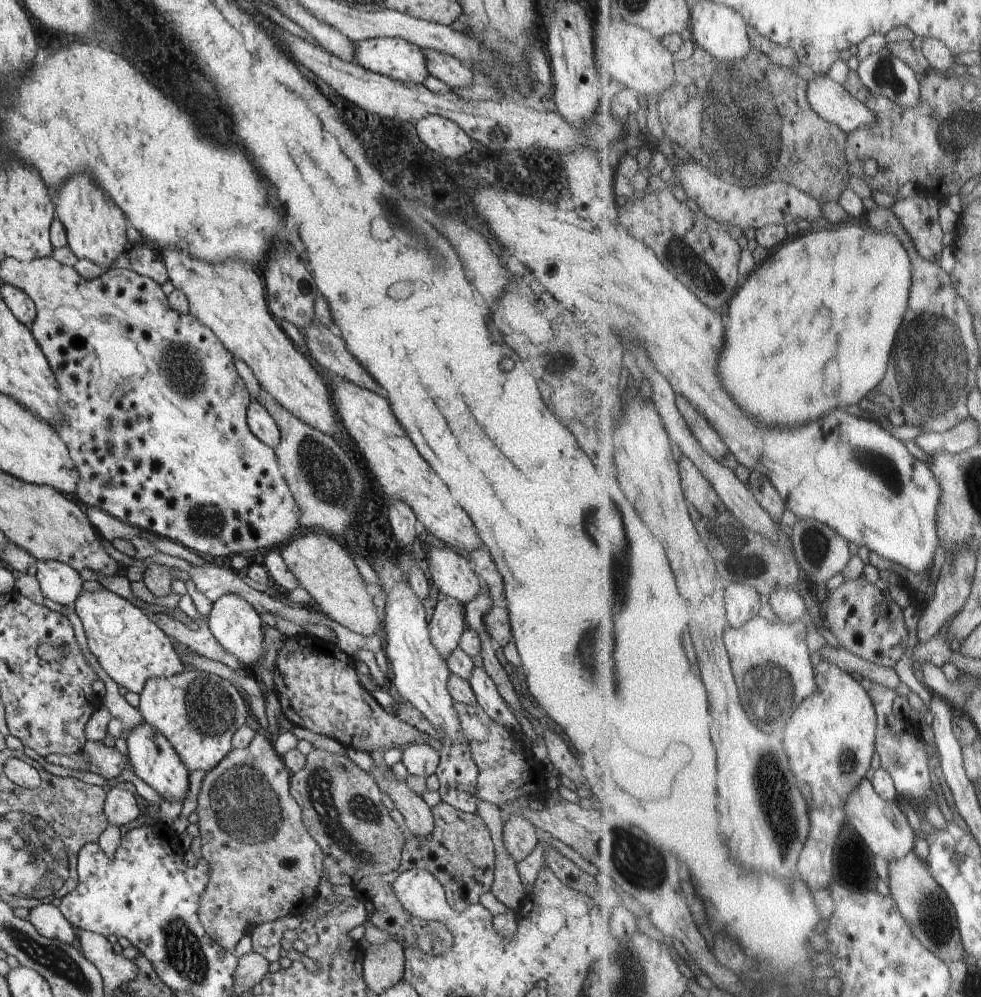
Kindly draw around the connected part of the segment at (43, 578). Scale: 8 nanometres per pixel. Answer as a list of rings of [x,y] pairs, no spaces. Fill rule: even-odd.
[[[36,560],[36,575],[46,598],[61,604],[71,606],[83,590],[80,573],[69,564],[56,560]]]

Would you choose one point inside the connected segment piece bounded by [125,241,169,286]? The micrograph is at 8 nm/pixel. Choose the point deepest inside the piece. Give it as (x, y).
(145, 259)

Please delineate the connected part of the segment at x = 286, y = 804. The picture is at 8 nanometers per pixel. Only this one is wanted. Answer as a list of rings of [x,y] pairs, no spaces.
[[[256,732],[244,749],[232,749],[202,781],[195,810],[199,816],[201,856],[210,864],[210,878],[201,892],[199,920],[206,934],[227,951],[234,951],[242,936],[264,922],[283,916],[302,916],[318,899],[318,882],[325,856],[310,836],[301,816],[301,806],[290,794],[292,773],[274,750],[267,732]]]

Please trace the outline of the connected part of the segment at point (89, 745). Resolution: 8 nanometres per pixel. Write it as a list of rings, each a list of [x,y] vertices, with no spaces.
[[[87,741],[82,750],[82,756],[88,760],[90,772],[102,776],[106,780],[118,778],[124,769],[130,768],[126,755],[122,754],[115,745],[104,744],[102,741]]]

